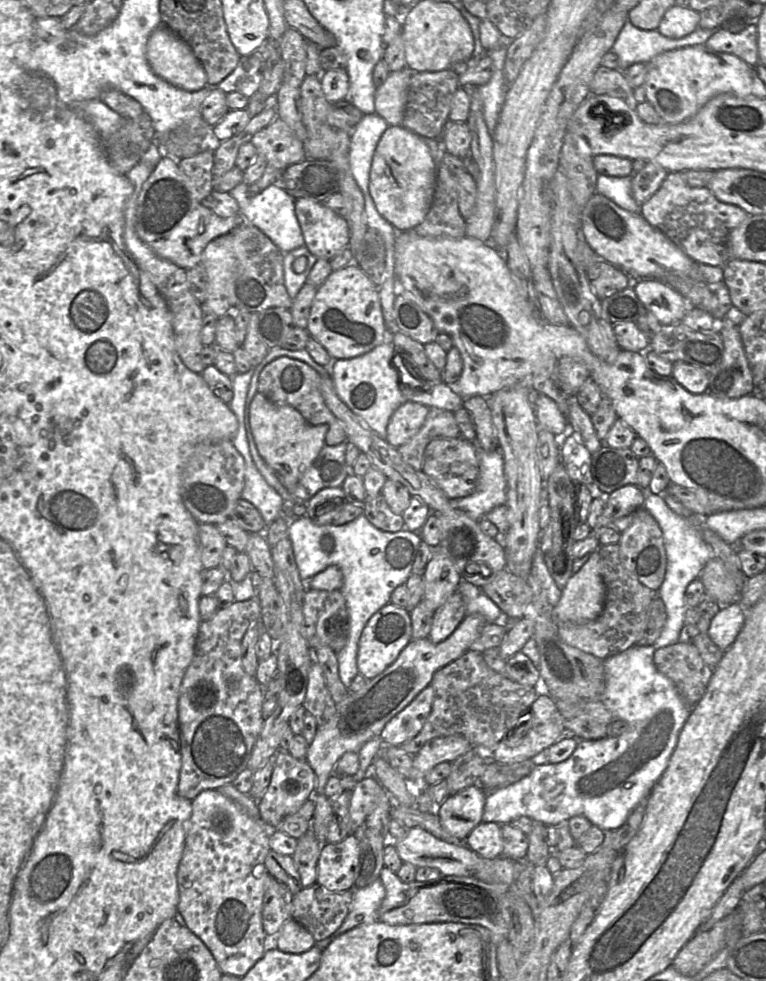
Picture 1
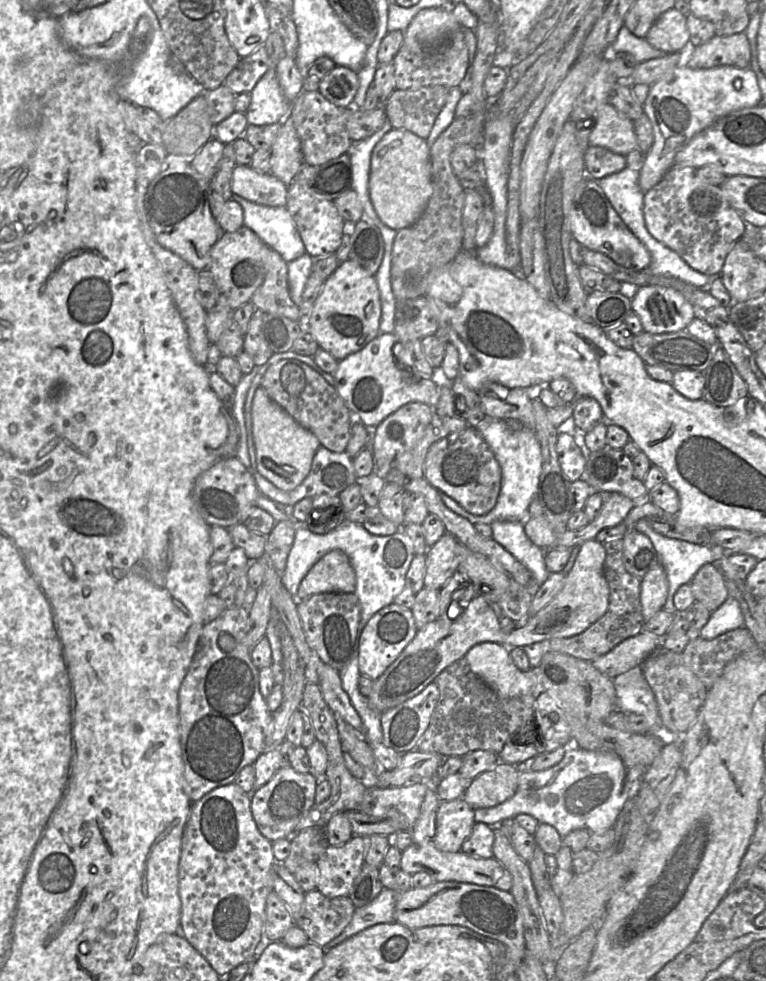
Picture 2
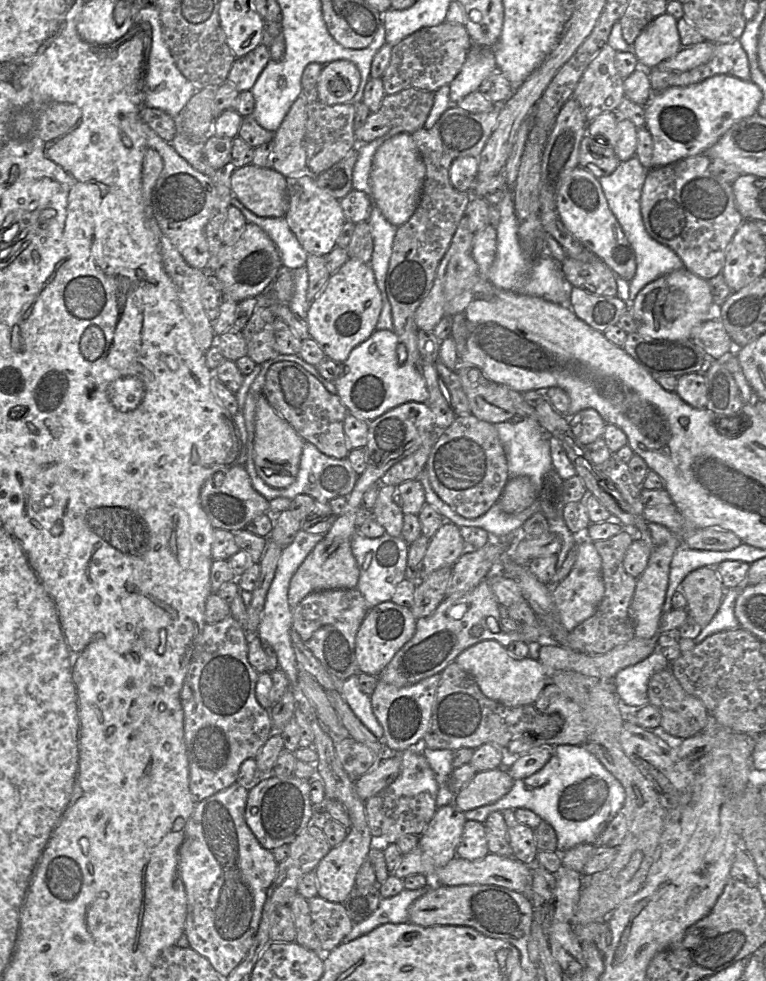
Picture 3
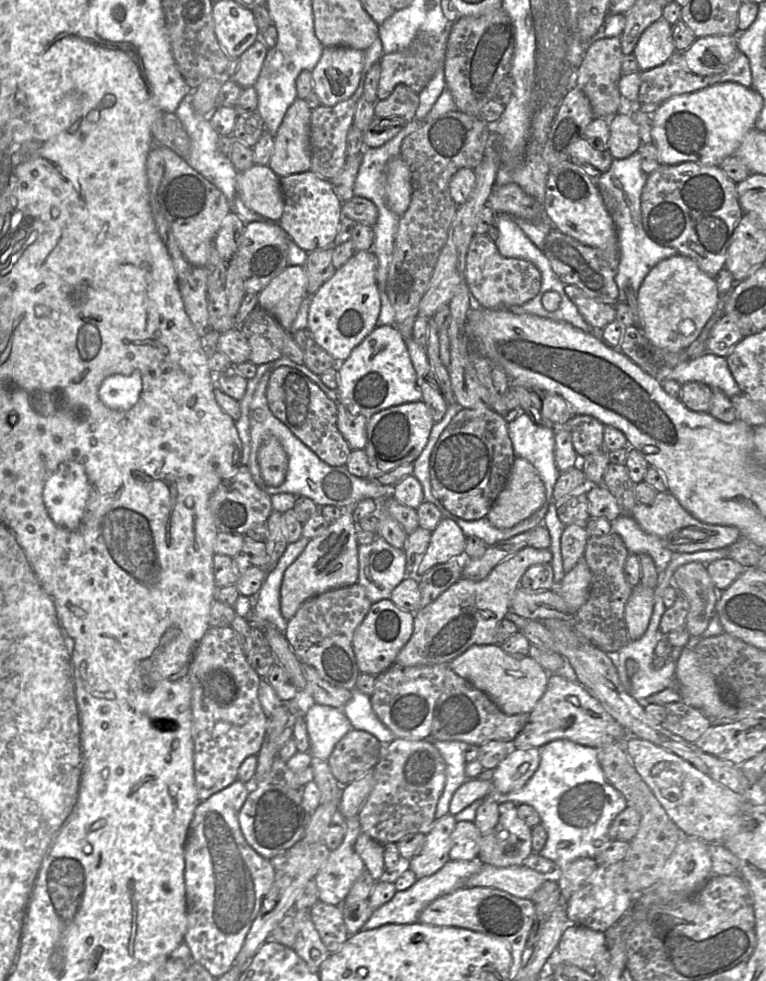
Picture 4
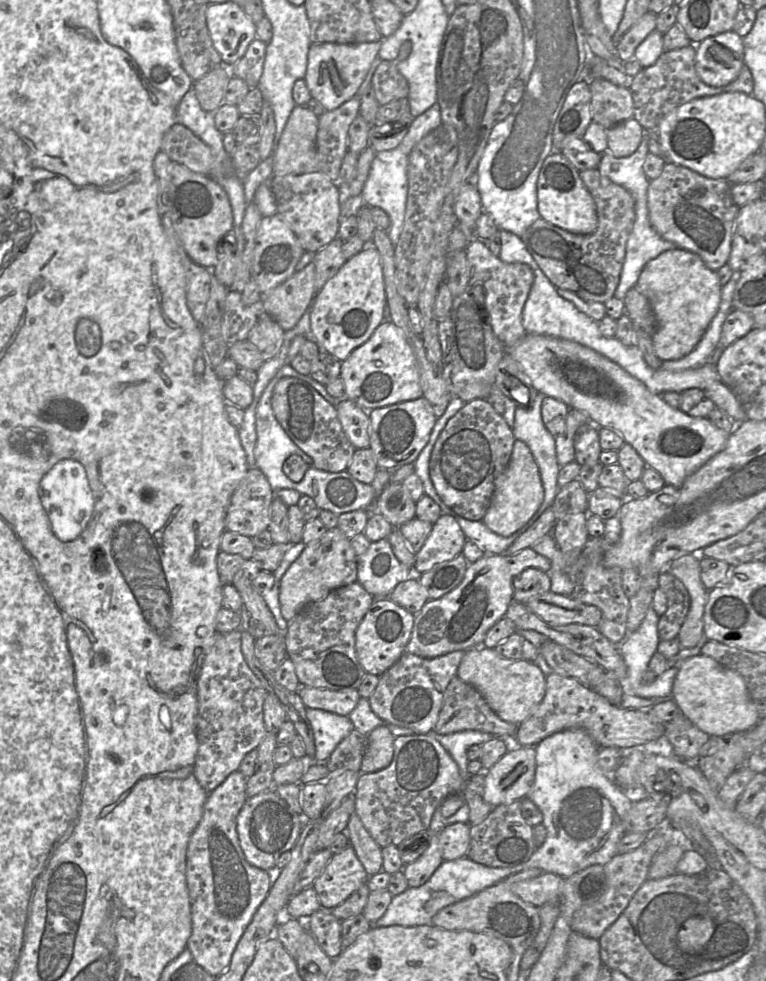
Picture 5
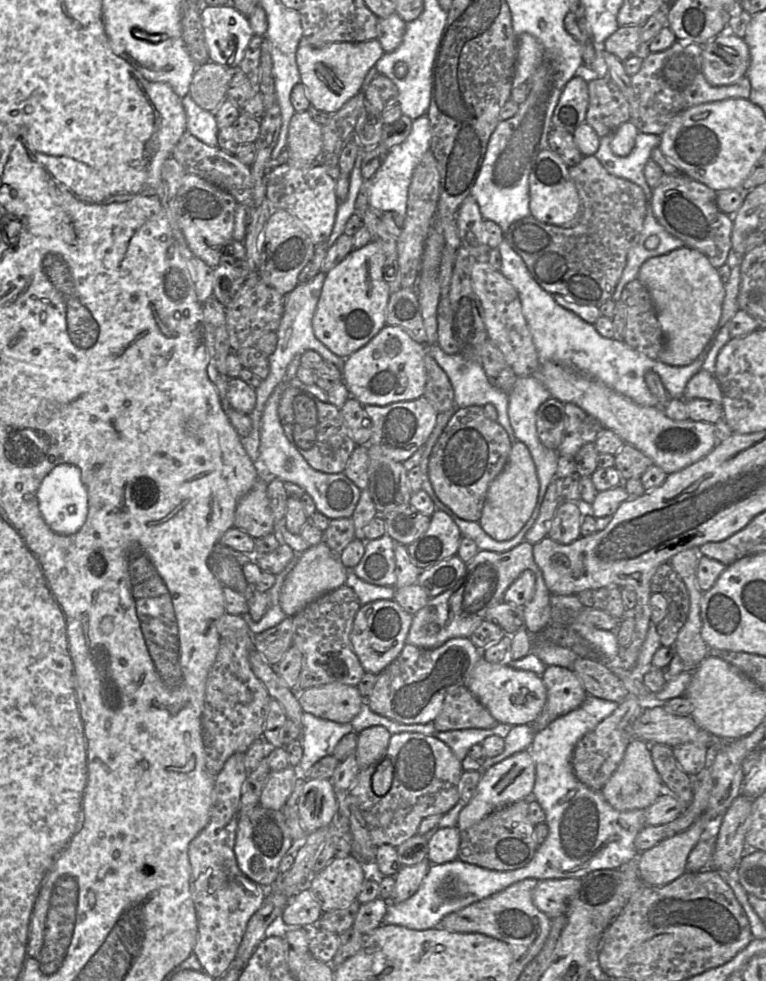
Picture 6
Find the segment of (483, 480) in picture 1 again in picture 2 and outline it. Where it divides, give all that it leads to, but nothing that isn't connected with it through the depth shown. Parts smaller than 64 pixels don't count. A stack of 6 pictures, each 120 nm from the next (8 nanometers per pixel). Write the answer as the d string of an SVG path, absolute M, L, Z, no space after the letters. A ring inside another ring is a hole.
M485 417L476 428L493 451L502 471L502 485L493 509L485 515L466 511L457 501L441 493L444 504L472 524L491 524L494 521L521 521L528 516L531 502L538 497L538 487L543 469L543 455L535 432L522 423L511 424L507 420Z

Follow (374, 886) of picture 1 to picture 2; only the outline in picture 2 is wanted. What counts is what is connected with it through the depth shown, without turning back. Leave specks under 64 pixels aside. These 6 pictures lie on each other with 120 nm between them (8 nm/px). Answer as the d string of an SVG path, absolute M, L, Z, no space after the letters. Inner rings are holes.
M384 888L368 905L355 908L353 917L344 931L328 944L323 946L328 951L359 932L381 923L395 922L394 910L399 892Z

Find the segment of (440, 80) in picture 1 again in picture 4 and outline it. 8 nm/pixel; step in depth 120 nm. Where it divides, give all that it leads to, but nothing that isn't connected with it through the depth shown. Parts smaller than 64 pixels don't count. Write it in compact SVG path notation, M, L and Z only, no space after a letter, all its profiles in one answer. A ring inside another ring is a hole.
M404 84L395 87L391 95L375 103L375 117L403 119L411 122L419 106L419 94Z

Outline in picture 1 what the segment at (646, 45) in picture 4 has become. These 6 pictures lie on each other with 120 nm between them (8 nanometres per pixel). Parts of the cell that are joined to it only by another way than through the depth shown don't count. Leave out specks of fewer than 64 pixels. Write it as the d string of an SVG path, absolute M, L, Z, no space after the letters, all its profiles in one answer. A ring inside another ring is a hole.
M674 5L665 13L657 30L665 37L679 39L694 32L699 21L699 12Z

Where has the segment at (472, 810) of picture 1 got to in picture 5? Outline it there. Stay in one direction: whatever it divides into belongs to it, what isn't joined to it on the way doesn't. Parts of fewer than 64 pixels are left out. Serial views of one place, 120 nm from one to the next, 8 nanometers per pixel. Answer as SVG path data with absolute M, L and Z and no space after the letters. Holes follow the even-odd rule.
M432 834L426 851L414 862L403 866L403 873L409 887L419 887L426 883L443 862L442 848L438 834Z

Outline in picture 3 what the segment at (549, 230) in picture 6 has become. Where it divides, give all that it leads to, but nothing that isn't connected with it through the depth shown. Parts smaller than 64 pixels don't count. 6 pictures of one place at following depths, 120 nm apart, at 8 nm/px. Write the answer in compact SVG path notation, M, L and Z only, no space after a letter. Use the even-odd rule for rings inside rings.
M568 256L560 262L560 266L573 287L599 296L617 295L617 276L601 259L583 262Z

